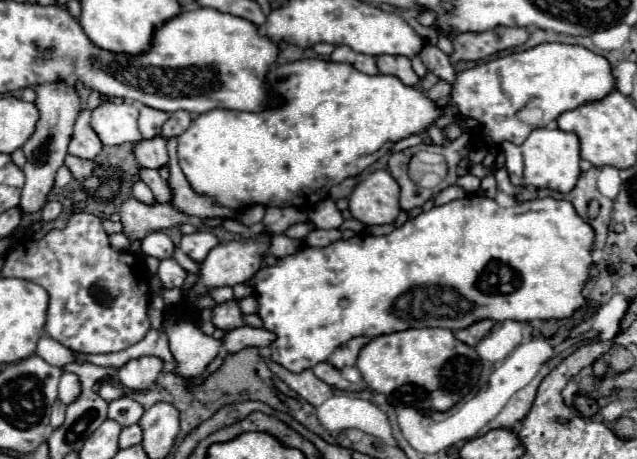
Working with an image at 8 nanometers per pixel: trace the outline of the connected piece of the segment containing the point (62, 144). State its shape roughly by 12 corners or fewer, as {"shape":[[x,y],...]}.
{"shape":[[68,81],[34,87],[19,206],[47,203],[82,101]]}

